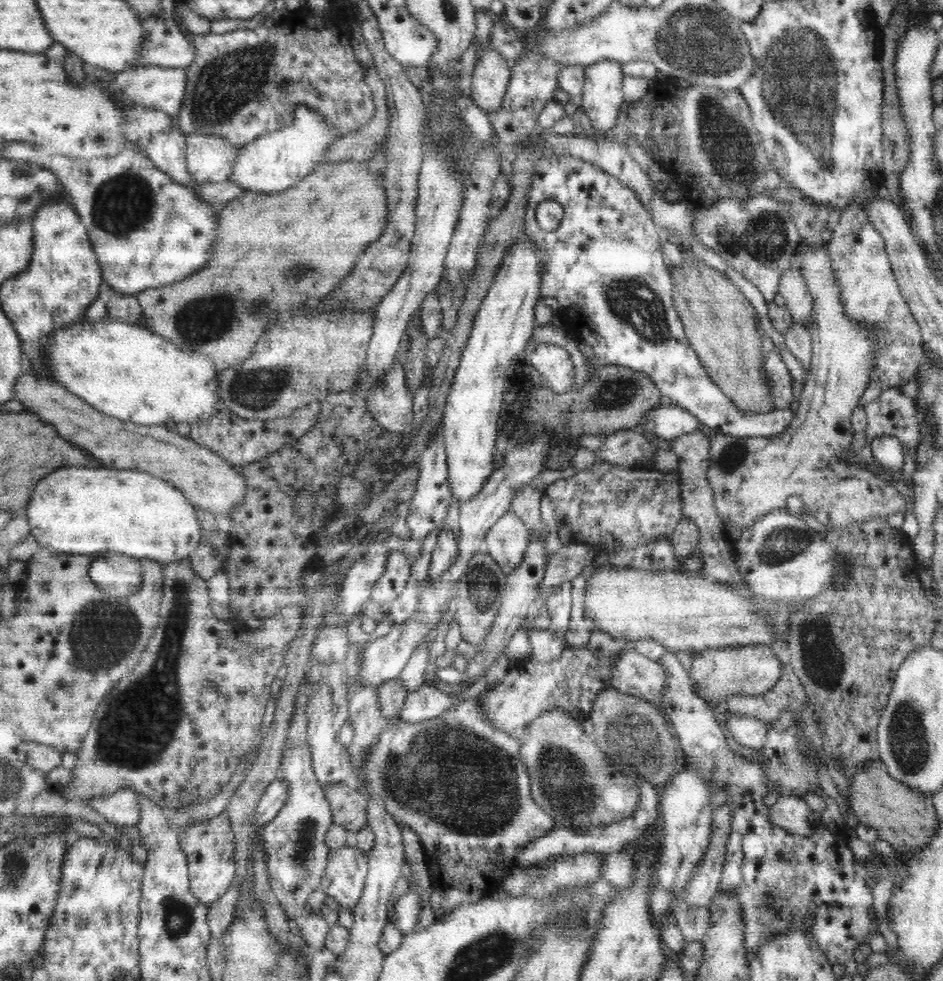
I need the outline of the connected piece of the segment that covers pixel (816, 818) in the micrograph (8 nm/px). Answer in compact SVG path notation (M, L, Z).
M780 795L767 815L776 826L800 836L810 836L822 825L822 814L814 812L804 800L793 795Z

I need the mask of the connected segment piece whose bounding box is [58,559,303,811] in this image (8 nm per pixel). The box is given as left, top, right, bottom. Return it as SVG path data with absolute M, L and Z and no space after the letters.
M188 559L178 562L162 563L163 571L163 602L159 608L159 623L155 628L155 633L150 638L139 665L130 670L128 675L122 676L120 681L114 684L112 692L104 696L102 702L98 704L90 730L86 732L80 751L76 752L76 762L72 770L72 780L66 789L58 791L58 794L66 800L92 800L92 798L104 798L113 795L120 789L132 789L138 795L144 795L164 810L180 809L184 806L190 806L195 802L207 802L216 796L222 786L228 784L230 777L234 774L236 767L240 764L240 758L244 757L246 752L252 747L254 740L259 736L262 727L262 716L270 700L270 684L276 675L276 664L280 660L284 661L284 651L289 647L290 640L296 636L296 632L301 627L301 618L303 615L296 614L293 606L282 608L272 618L260 619L261 626L255 630L249 630L242 626L242 623L233 616L227 620L217 619L210 610L209 594L207 582L199 577L191 568Z

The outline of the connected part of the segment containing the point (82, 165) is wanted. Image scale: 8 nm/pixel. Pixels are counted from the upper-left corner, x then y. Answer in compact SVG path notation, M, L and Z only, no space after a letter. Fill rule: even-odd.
M8 142L4 144L1 152L1 158L4 160L15 160L16 162L29 162L30 164L35 164L40 168L47 168L54 172L56 179L60 181L63 188L63 194L69 199L69 206L74 208L74 212L80 218L80 223L87 229L89 240L91 241L92 248L96 253L97 261L99 262L103 282L113 288L116 292L124 294L126 296L134 296L138 292L142 292L147 288L156 288L156 286L162 286L162 284L170 284L170 282L176 282L176 280L182 280L186 276L195 273L200 268L202 268L207 260L211 257L213 253L213 244L215 243L215 234L217 231L217 210L210 206L207 202L204 202L199 196L196 196L192 189L188 189L186 186L180 185L172 178L168 176L167 172L160 170L155 167L155 164L146 157L145 154L140 154L136 150L125 150L124 153L120 153L116 156L106 157L106 158L95 158L95 159L83 159L68 157L64 154L58 156L56 154L58 150L56 148L40 148L39 145L24 144L24 142Z

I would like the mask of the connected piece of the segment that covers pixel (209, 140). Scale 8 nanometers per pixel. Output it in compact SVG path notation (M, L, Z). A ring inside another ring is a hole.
M188 134L185 146L186 170L198 181L216 183L227 180L232 176L233 164L237 157L238 148L234 148L225 136L216 134Z

